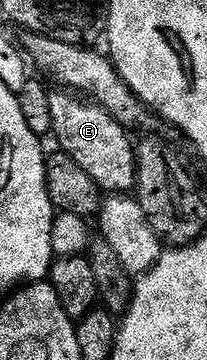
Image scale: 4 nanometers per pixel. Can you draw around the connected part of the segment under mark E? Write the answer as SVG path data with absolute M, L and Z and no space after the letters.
M68 90L50 91L50 114L54 118L52 136L57 140L59 151L65 152L82 170L97 183L104 194L128 194L136 186L137 145L128 137L129 129L120 124L104 107Z

